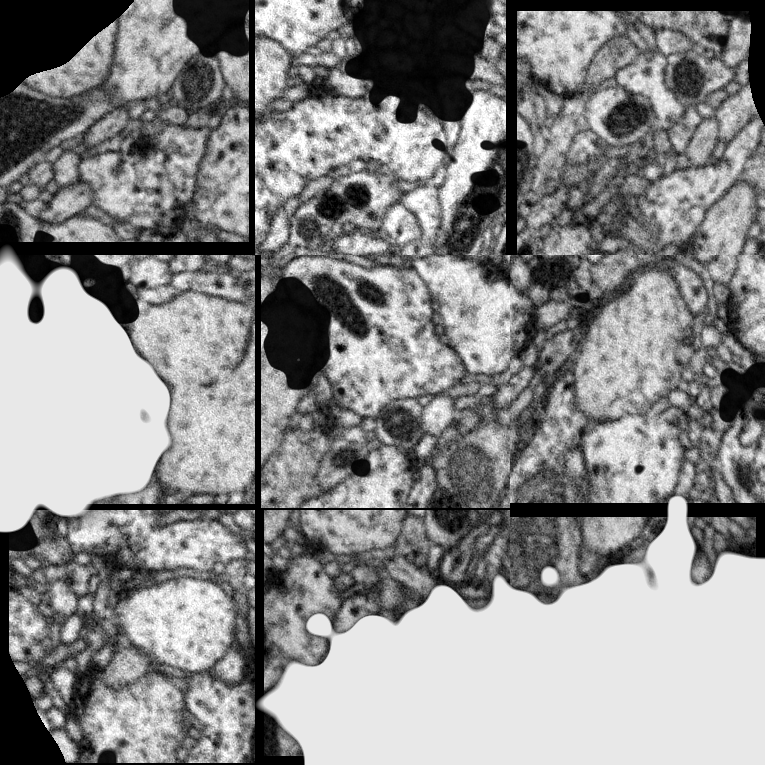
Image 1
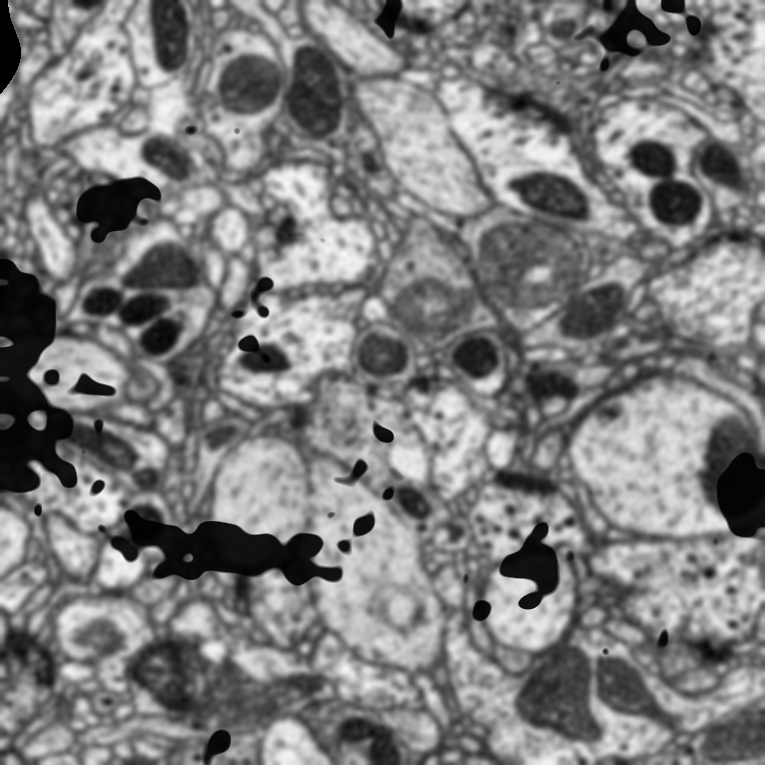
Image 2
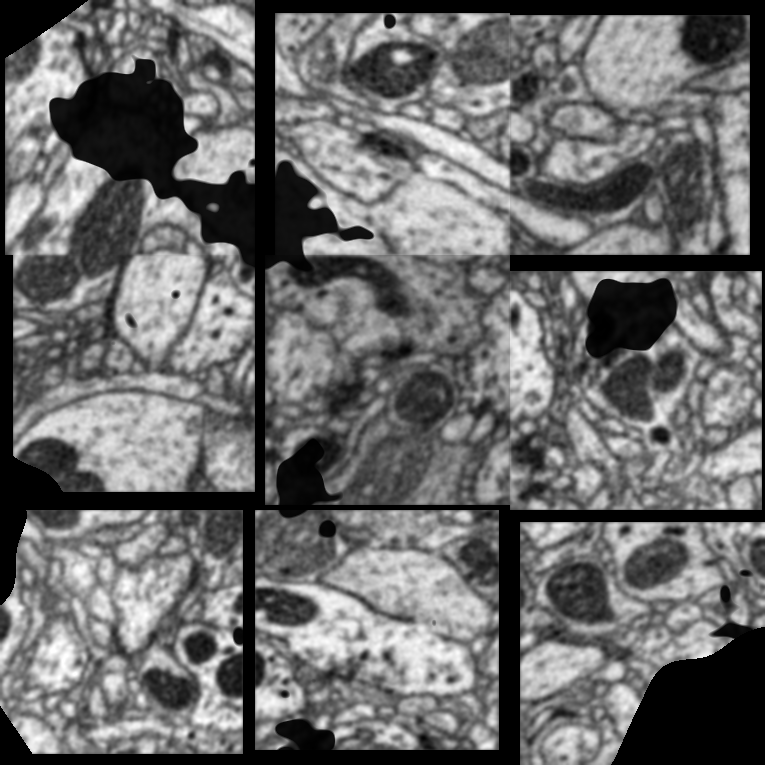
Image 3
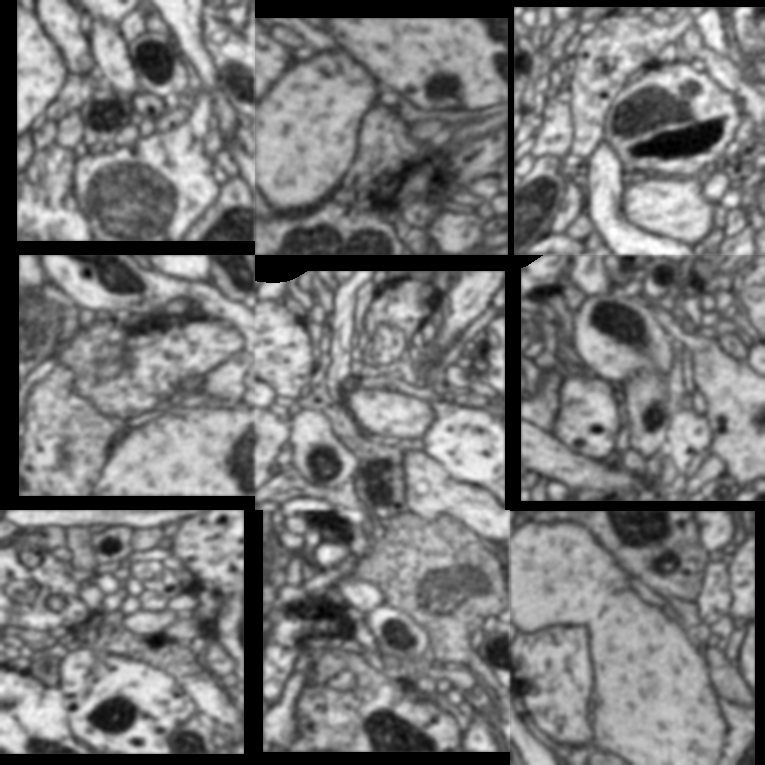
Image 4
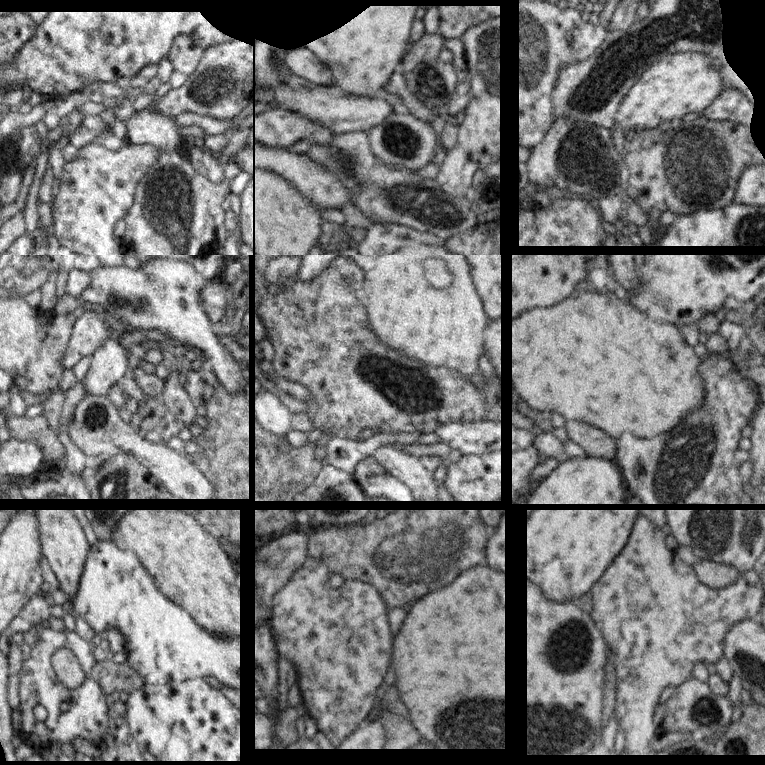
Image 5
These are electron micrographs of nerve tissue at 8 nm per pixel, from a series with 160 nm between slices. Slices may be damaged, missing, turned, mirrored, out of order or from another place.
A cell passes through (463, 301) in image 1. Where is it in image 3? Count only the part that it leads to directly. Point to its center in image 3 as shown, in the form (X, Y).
(509, 467)

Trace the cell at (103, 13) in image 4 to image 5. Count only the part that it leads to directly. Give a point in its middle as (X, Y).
(280, 128)

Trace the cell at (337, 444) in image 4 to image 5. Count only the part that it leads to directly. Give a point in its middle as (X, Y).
(97, 429)

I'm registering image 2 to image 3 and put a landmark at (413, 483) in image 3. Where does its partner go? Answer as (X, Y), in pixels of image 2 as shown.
(410, 279)

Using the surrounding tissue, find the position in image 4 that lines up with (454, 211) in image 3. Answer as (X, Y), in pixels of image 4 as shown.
(522, 597)

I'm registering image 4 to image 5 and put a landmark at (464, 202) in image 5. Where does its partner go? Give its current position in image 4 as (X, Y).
(233, 103)

